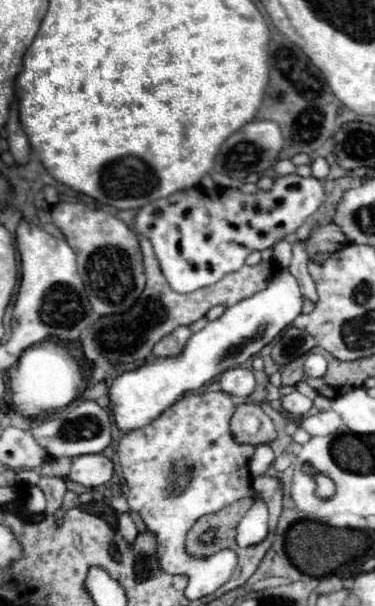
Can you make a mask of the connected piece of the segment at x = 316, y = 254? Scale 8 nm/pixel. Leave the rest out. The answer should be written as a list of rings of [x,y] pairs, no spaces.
[[[324,224],[324,226],[316,228],[310,234],[310,238],[308,238],[308,254],[316,262],[322,262],[328,254],[338,250],[346,242],[348,242],[346,236],[342,234],[342,230],[336,224]]]

